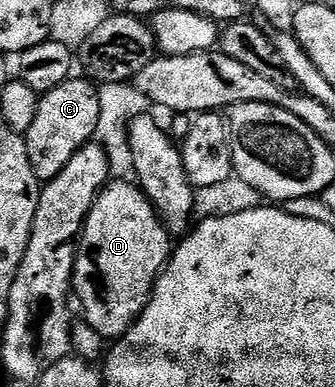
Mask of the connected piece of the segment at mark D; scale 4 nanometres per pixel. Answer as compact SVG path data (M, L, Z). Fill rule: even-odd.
M111 181L99 191L98 200L92 205L86 222L82 225L82 234L76 246L78 256L74 262L73 298L76 303L78 299L82 306L87 325L96 329L103 340L117 341L128 333L128 329L132 329L134 322L144 313L150 294L154 291L154 282L170 261L172 236L137 182Z

